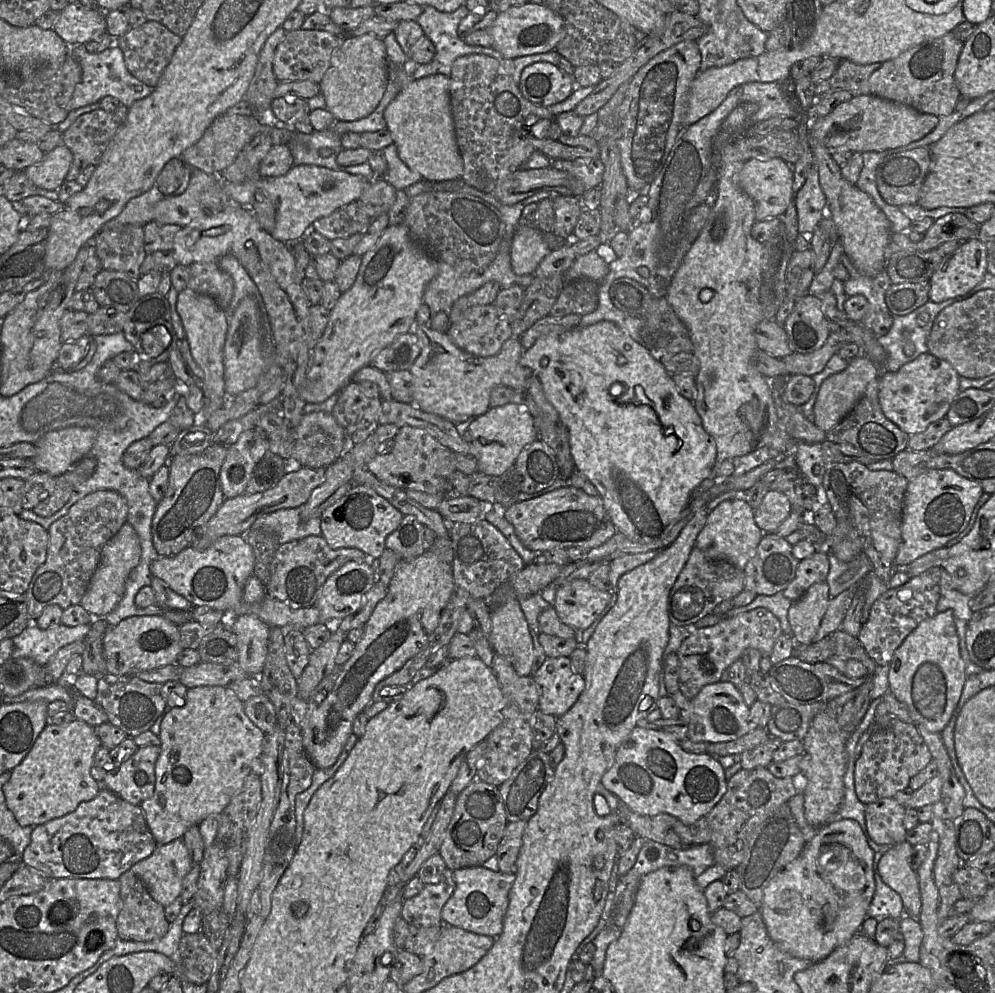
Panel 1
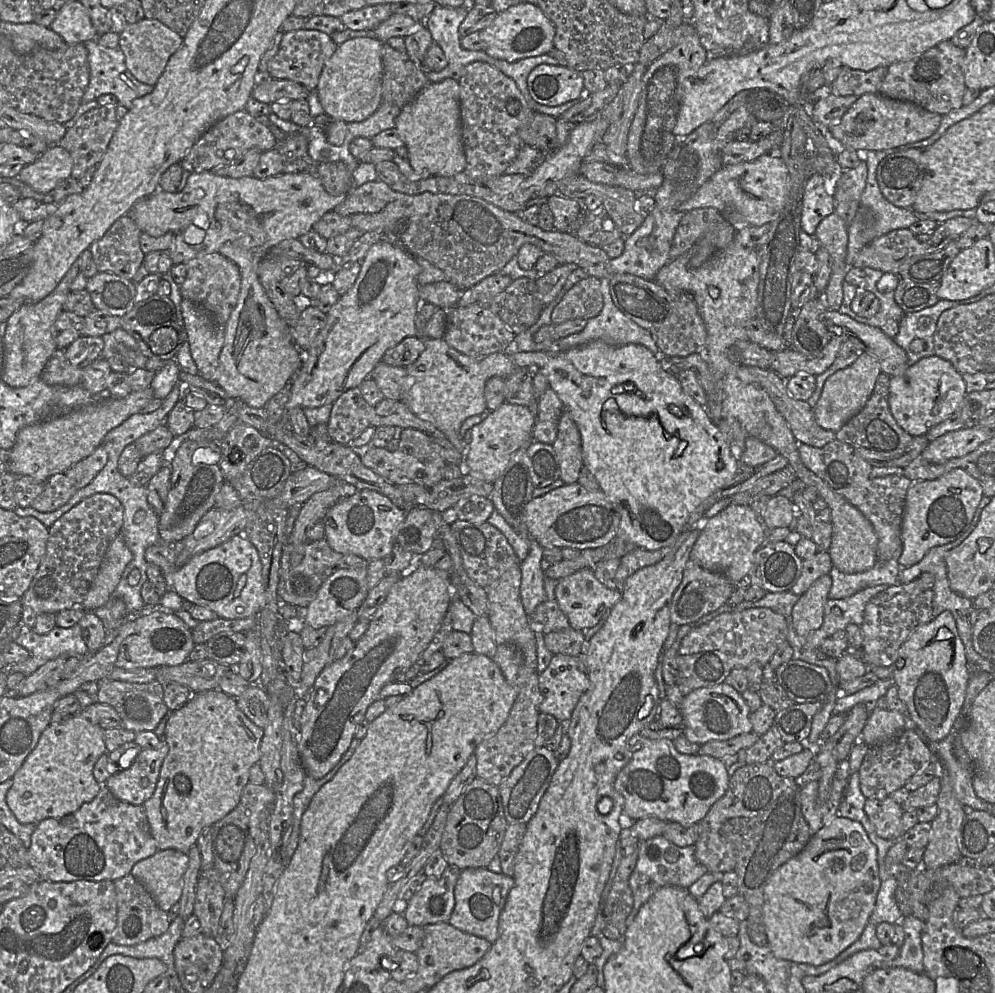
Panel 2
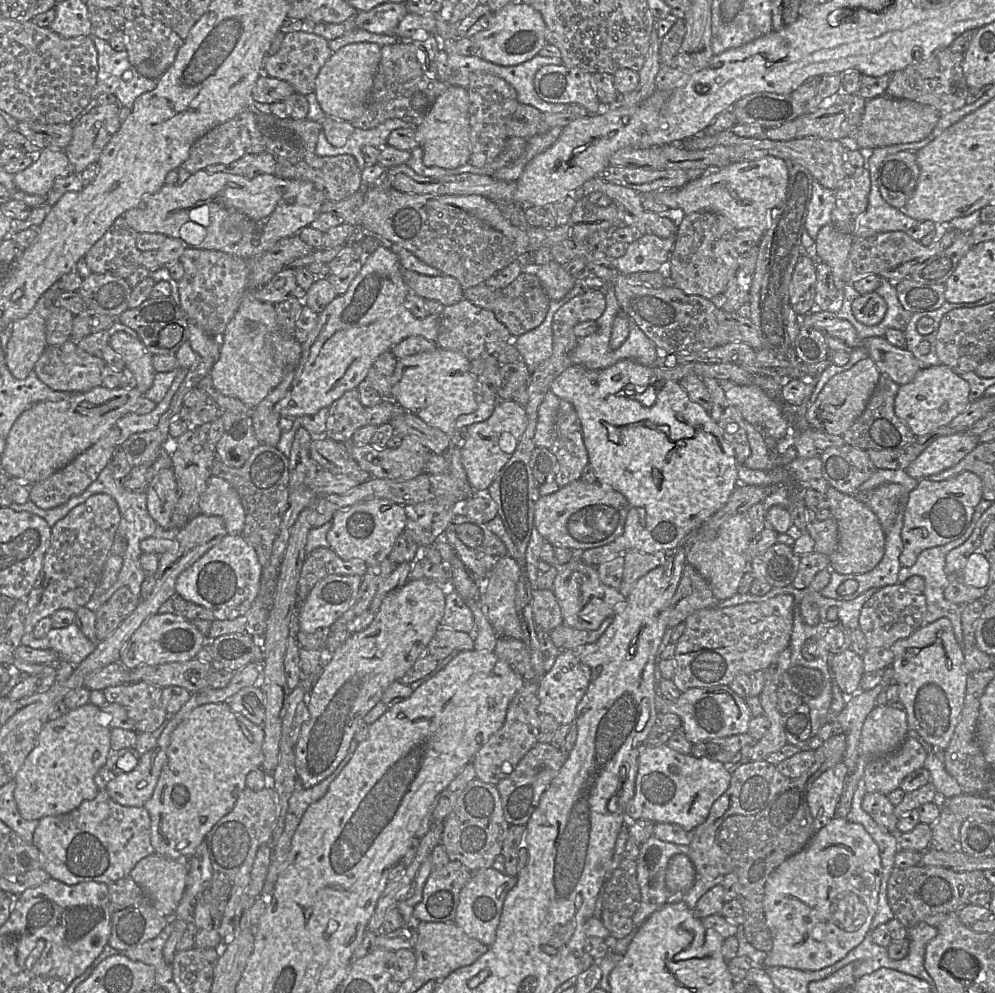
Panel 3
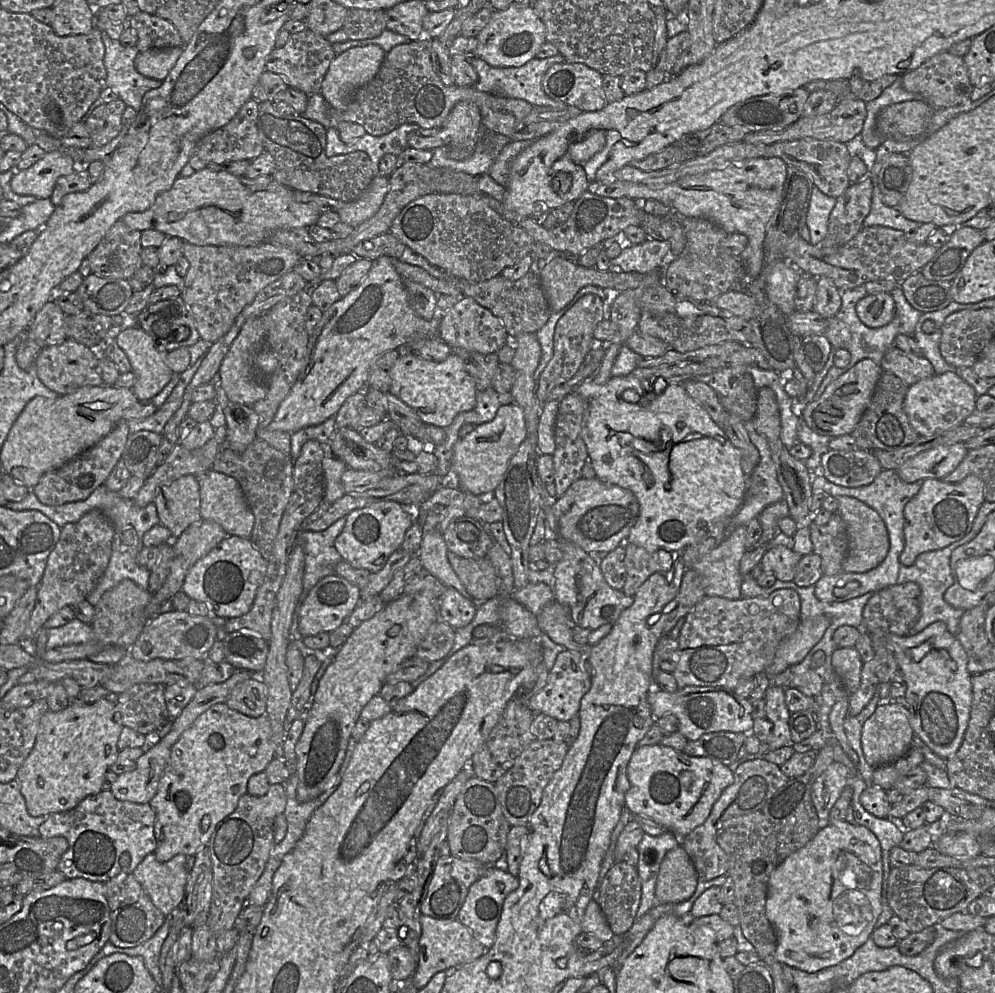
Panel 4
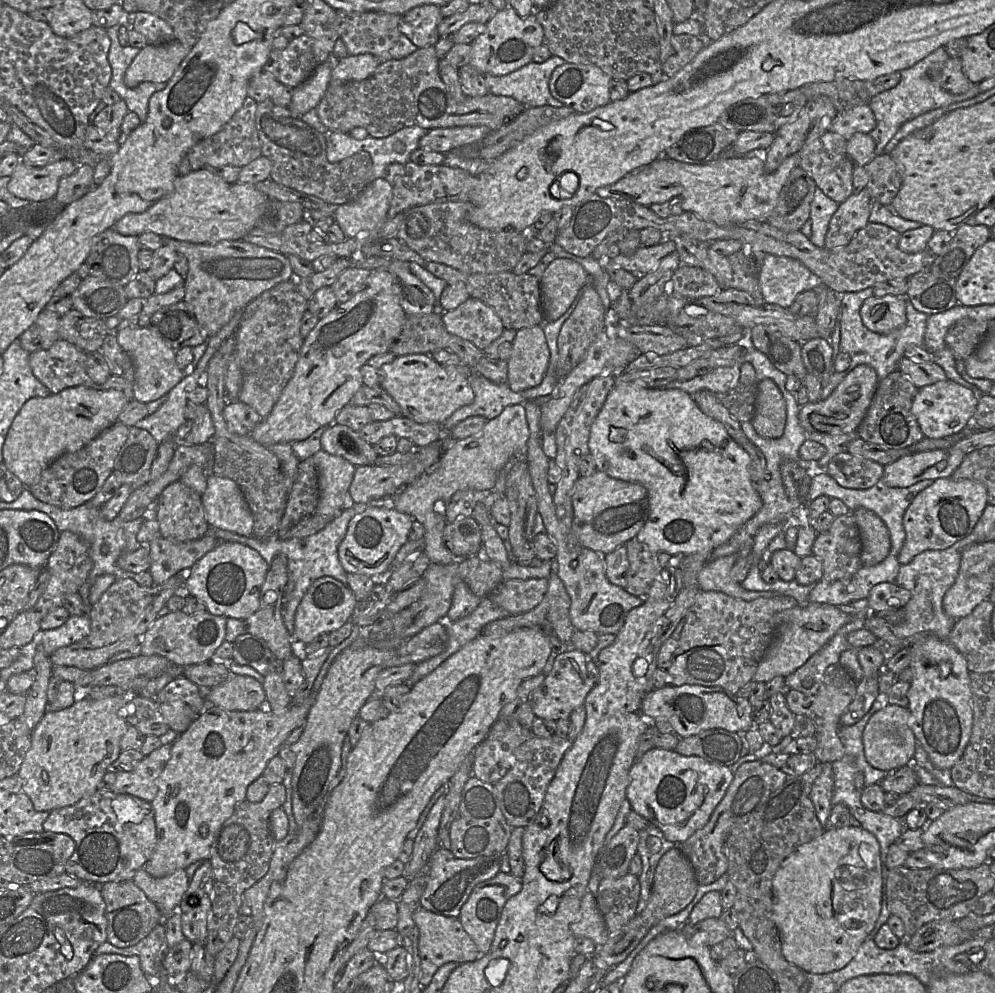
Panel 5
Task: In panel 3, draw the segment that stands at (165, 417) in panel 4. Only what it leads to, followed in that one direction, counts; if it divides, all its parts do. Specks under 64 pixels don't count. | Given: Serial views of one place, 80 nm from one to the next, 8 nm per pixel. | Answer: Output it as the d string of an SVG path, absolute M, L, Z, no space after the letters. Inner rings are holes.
M178 368L178 374L171 384L163 400L157 404L156 408L144 415L129 413L120 418L115 426L120 429L121 435L116 443L115 454L121 449L130 436L157 428L162 415L169 409L172 399L178 391L180 385L186 378L189 370Z

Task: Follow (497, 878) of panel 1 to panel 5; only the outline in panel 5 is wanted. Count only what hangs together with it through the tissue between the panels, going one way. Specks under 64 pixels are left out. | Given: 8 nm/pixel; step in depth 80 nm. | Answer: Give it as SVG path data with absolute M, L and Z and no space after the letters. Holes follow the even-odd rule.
M500 871L493 878L479 883L462 906L458 919L477 946L480 955L485 955L490 951L504 905L509 898L519 893L521 889L521 879Z

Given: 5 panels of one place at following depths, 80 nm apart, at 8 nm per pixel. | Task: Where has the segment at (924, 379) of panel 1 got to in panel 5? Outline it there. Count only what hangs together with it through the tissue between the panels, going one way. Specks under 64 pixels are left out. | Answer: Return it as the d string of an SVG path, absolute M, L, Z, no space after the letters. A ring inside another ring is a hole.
M946 379L918 389L912 403L915 416L925 437L938 439L959 433L970 426L978 405L978 397L969 388Z

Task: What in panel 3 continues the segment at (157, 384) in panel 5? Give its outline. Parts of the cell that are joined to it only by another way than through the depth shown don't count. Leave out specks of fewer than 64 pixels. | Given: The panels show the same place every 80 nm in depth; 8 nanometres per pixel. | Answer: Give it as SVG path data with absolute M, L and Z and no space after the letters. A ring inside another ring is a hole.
M120 331L110 337L109 344L120 354L136 379L136 389L145 395L151 388L156 371L152 365L153 355L139 338Z

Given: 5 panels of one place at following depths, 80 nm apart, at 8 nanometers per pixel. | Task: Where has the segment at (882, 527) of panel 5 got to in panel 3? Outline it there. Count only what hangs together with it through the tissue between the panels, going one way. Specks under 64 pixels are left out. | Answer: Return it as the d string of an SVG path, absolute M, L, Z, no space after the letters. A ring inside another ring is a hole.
M831 485L825 496L830 502L830 512L837 521L839 530L838 546L829 556L831 571L863 574L873 570L884 555L886 543L886 534L877 516L854 496L840 492Z

